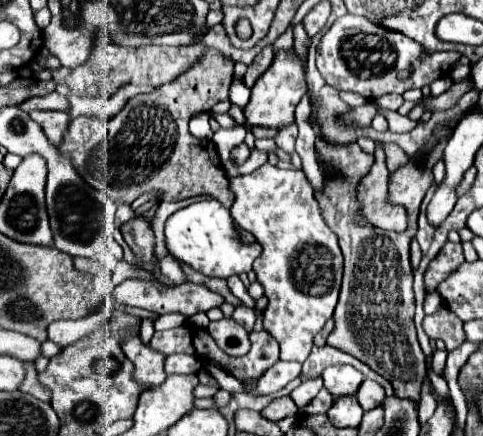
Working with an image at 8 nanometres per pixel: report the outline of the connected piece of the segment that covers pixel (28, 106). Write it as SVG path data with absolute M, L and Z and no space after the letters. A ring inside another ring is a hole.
M50 93L50 95L44 95L44 97L34 97L34 99L28 99L26 103L20 105L24 111L38 111L38 109L56 109L56 111L70 111L70 103L64 95L60 93Z

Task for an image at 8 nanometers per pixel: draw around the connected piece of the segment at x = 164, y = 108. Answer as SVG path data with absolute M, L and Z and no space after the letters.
M206 47L204 55L188 71L156 87L152 93L128 99L110 121L104 123L90 115L72 119L60 151L74 159L86 183L104 191L116 203L130 205L140 195L156 191L158 199L148 201L142 211L148 211L154 203L182 201L196 195L210 195L224 207L230 207L234 195L230 195L224 167L212 143L204 143L188 131L192 115L210 111L218 101L228 101L230 79L234 79L234 61Z

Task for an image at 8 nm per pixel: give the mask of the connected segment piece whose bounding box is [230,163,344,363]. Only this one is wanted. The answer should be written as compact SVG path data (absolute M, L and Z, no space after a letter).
M264 163L256 171L240 177L232 177L232 187L236 201L230 207L230 215L238 227L250 231L256 241L262 245L262 255L254 261L254 273L264 287L264 295L268 297L268 307L262 313L264 329L278 341L280 345L280 359L284 361L298 361L304 363L310 349L314 335L324 327L324 323L332 317L340 281L342 281L342 251L338 247L336 235L324 223L314 191L304 175L304 171L296 169L278 169L270 163Z

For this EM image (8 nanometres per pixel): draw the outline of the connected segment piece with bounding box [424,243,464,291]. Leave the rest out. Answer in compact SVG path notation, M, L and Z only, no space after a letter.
M446 243L446 247L442 247L442 251L438 253L438 257L430 263L428 271L426 271L426 289L428 291L436 291L436 287L450 277L460 265L464 263L464 255L462 255L462 247L460 243Z

